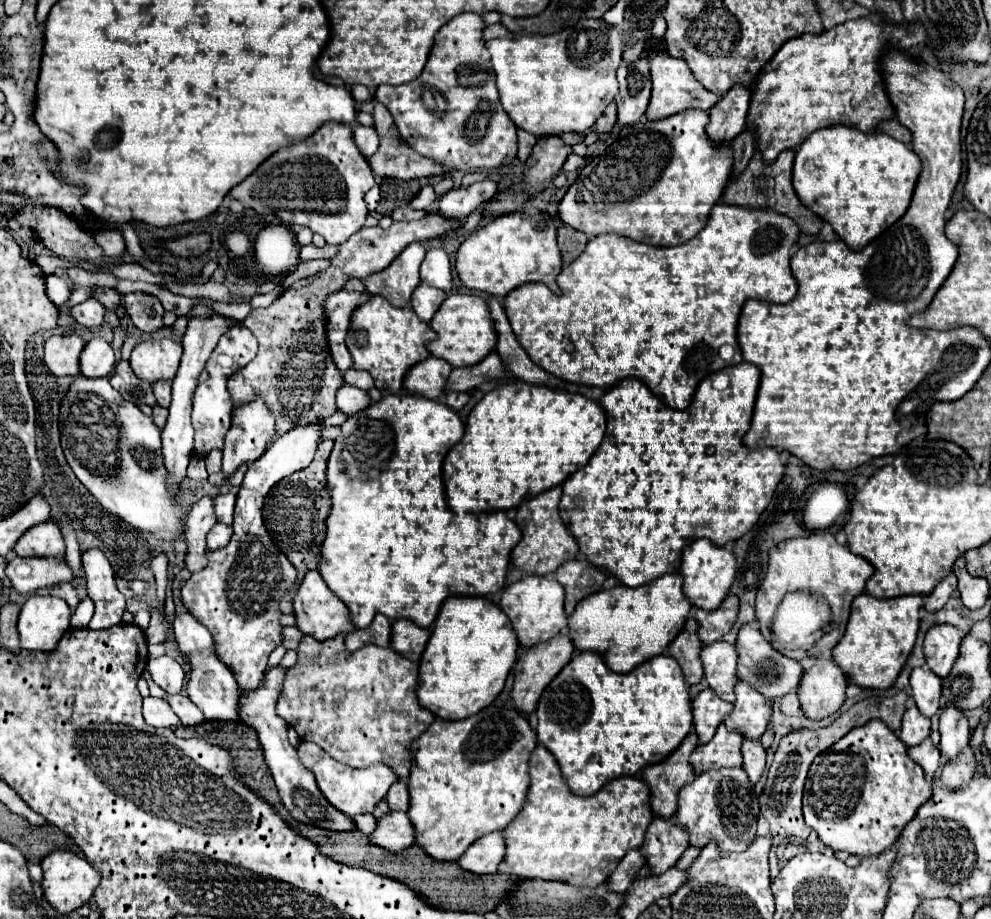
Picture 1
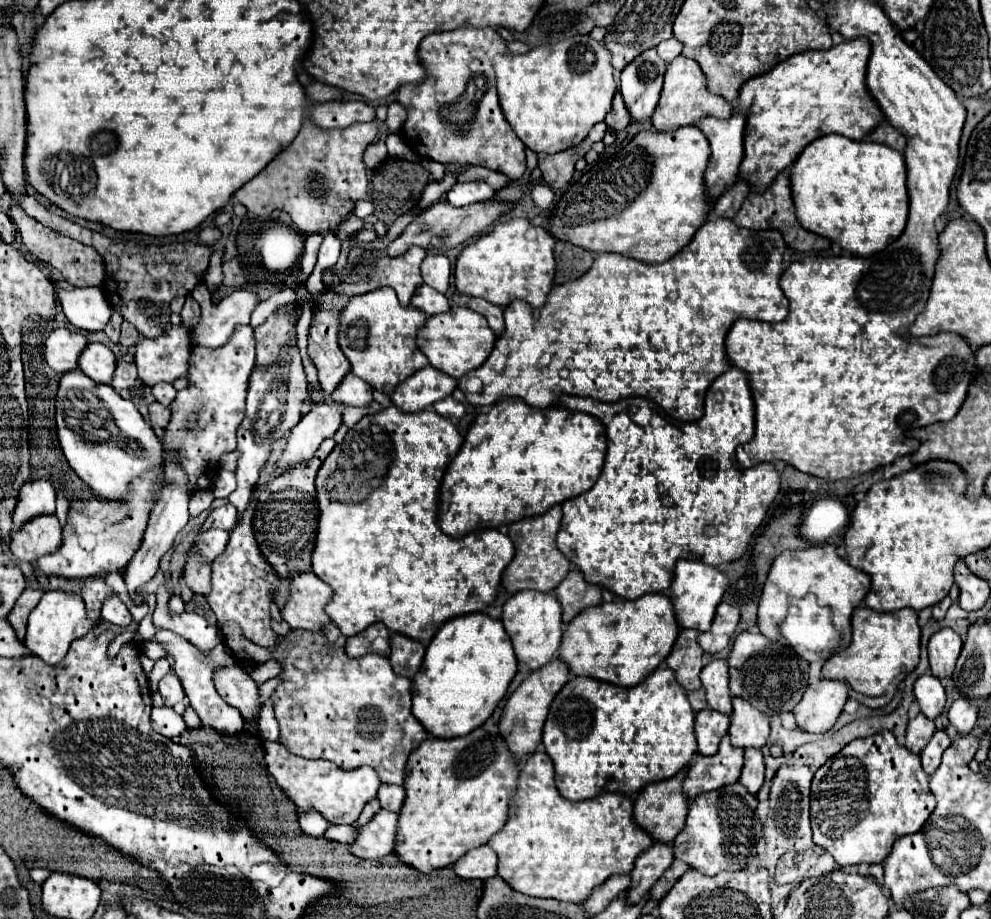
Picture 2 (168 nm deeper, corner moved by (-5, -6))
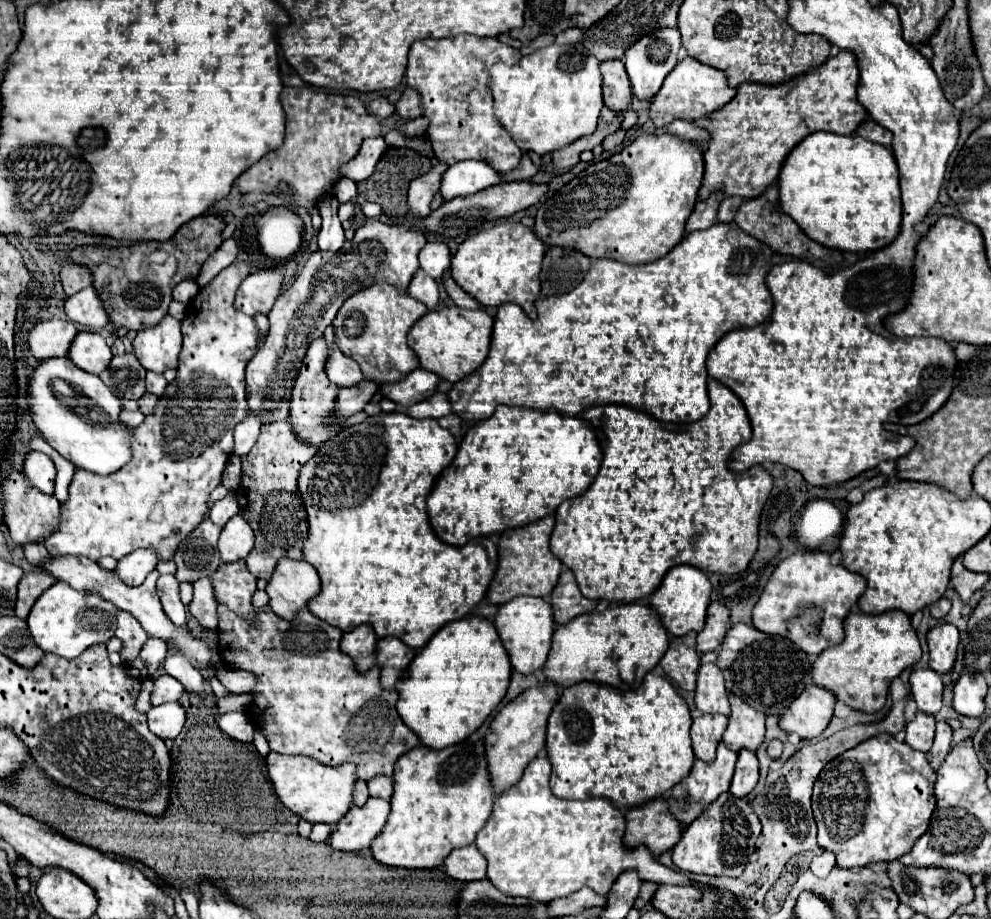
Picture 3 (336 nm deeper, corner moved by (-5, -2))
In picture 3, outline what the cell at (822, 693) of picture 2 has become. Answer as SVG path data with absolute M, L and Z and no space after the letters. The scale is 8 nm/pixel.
M808 686L780 716L780 728L786 734L798 734L804 740L820 736L834 712L834 694L820 686Z

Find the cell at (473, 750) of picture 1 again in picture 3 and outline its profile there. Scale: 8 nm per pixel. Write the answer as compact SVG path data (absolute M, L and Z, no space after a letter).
M468 738L460 744L442 750L432 750L420 744L398 758L398 762L394 764L392 780L394 794L390 800L390 816L378 838L374 838L374 842L370 844L370 852L380 864L398 868L438 868L454 848L474 844L478 830L486 824L486 820L492 814L492 804L496 796L488 780L482 740Z

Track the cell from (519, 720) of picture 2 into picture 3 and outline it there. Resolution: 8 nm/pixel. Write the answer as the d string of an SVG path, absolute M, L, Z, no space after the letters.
M550 682L538 688L530 688L522 692L522 696L508 702L490 722L486 736L484 736L484 748L486 748L486 762L488 762L488 774L490 782L494 786L494 794L500 796L504 790L514 786L518 778L522 778L524 768L530 764L530 760L536 758L536 754L546 744L546 724L548 716L558 700L558 688Z

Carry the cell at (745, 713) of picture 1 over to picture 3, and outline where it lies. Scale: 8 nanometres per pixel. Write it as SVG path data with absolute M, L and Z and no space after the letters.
M728 694L730 698L730 706L732 706L732 714L730 714L730 724L724 732L724 744L738 752L742 748L746 750L756 750L762 740L764 740L764 720L766 716L758 710L754 710L752 706L748 706L742 698Z

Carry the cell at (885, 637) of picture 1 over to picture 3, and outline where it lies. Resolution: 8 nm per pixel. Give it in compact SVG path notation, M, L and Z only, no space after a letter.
M890 610L878 616L850 612L844 620L844 632L844 642L826 648L812 664L812 680L850 708L874 714L884 706L892 678L920 660L922 648L916 630L904 612Z

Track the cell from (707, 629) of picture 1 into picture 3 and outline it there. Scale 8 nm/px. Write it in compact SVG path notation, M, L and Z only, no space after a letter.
M712 602L706 612L706 626L698 632L698 654L706 654L716 650L722 644L722 638L726 636L730 628L730 610L718 602Z

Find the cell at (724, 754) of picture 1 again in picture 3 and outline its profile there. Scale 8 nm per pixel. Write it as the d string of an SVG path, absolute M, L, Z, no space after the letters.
M724 742L718 744L718 754L716 754L716 760L706 764L702 760L696 760L694 766L692 766L692 772L680 780L672 790L668 790L664 794L664 800L668 802L668 810L670 814L680 822L680 826L686 830L720 794L728 792L730 788L730 780L732 780L732 774L734 774L734 764L738 760L738 754L732 752L730 748L726 748Z

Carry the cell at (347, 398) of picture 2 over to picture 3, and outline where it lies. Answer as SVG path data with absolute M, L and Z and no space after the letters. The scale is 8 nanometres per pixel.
M332 350L330 356L326 358L326 376L330 382L338 386L354 386L358 384L364 376L360 366L340 350Z

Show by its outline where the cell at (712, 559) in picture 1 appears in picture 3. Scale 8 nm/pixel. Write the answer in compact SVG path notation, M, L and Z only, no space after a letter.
M674 566L674 570L668 570L658 590L650 596L648 606L654 608L656 616L660 618L668 634L684 636L690 630L694 632L702 630L706 620L706 606L710 604L710 594L712 594L712 584L702 570L694 566Z

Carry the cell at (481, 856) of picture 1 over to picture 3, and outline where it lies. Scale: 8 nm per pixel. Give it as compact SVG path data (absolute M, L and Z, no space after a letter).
M474 844L452 850L452 854L444 860L444 872L452 880L472 882L486 878L486 860L476 850Z

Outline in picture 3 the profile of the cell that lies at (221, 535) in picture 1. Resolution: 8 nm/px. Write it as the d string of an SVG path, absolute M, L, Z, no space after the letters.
M204 518L204 522L180 542L174 562L178 566L176 580L178 582L196 582L200 578L210 578L216 568L220 566L218 558L218 536L222 528L216 526L210 518Z

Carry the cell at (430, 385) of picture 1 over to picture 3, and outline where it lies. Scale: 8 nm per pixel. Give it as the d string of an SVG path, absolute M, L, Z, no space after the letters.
M416 368L410 374L406 374L406 378L402 378L400 382L384 384L380 390L384 398L408 408L416 402L422 402L422 398L430 398L436 392L438 382L440 378L436 374Z

